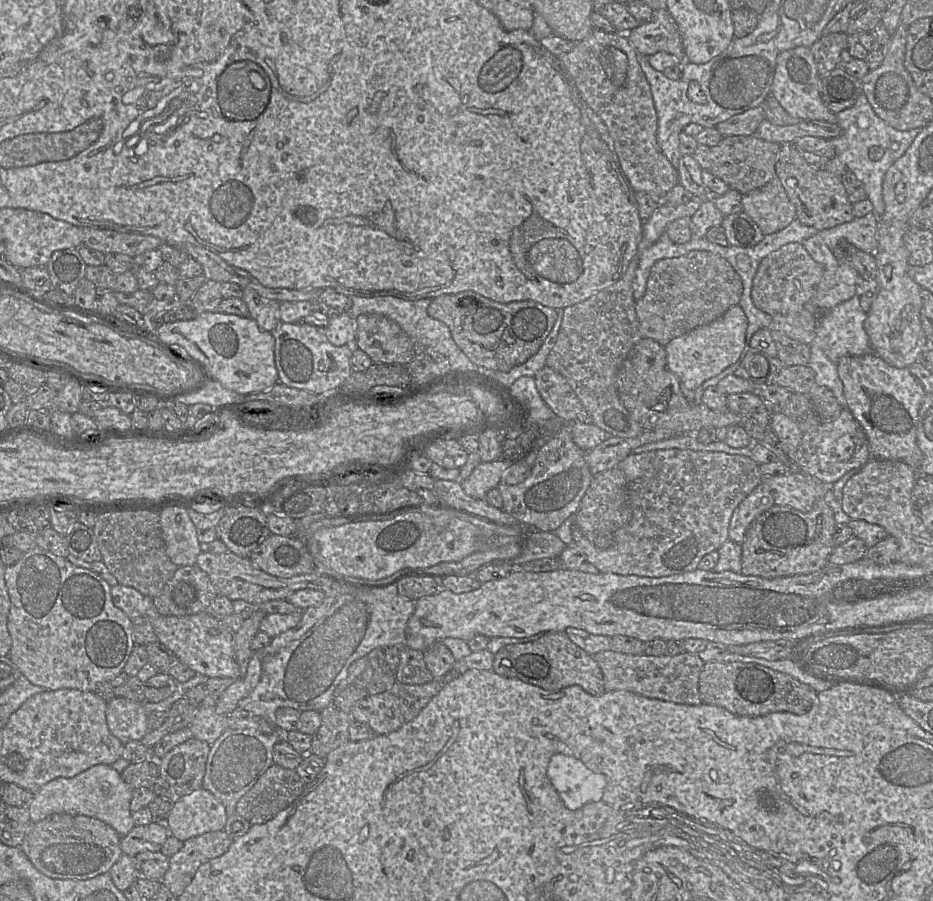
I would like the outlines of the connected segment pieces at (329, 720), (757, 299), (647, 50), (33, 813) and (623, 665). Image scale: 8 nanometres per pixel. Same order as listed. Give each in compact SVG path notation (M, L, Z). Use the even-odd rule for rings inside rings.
M333 704L320 711L321 725L312 735L310 751L326 759L328 754L349 741L349 726L353 718L351 713L346 713Z
M802 243L785 244L761 260L752 282L752 302L770 316L797 313L814 295L823 271Z
M667 8L654 10L650 22L625 35L640 54L649 57L657 52L666 52L679 59L680 63L686 61L678 25Z
M97 764L72 778L59 777L41 786L29 804L28 811L32 823L55 813L81 814L97 818L123 837L135 826L130 810L133 790L111 765Z
M609 649L598 652L592 657L602 670L606 691L625 690L667 702L702 704L698 681L705 663L697 654L685 651L675 656L631 655Z

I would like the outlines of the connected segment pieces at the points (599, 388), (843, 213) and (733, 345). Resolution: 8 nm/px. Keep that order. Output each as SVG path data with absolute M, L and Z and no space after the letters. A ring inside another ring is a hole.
M635 256L629 262L625 273L614 284L563 309L557 340L546 359L546 365L559 372L568 381L591 417L591 422L612 437L632 438L644 431L623 406L617 391L617 372L634 345L642 339L632 288L637 266L638 256Z
M784 143L776 162L776 177L796 208L796 219L818 231L832 228L854 219L853 204L837 176L824 168L815 168L805 161L803 151L795 143Z
M739 305L730 307L720 318L672 339L664 346L667 366L688 389L695 390L739 358L744 346L747 318Z

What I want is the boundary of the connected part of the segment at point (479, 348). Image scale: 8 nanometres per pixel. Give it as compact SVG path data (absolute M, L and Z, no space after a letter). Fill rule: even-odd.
M473 291L443 294L431 300L428 315L444 322L464 354L478 369L509 372L535 355L551 331L557 316L552 307L532 301L500 303Z

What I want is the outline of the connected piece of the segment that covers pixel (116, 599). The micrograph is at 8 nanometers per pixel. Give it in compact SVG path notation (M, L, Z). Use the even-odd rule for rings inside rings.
M120 584L112 586L111 597L113 604L121 609L131 620L154 611L153 599L129 586Z

